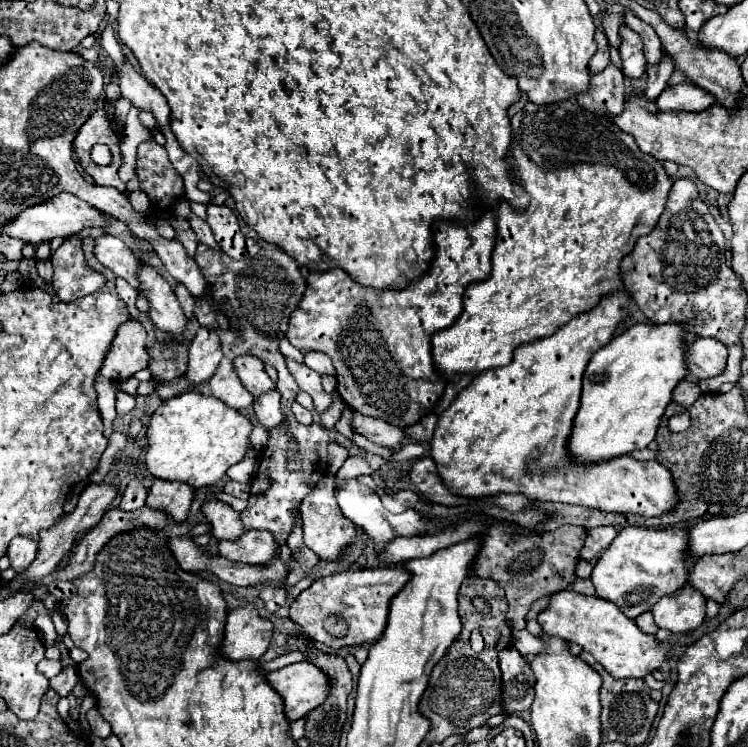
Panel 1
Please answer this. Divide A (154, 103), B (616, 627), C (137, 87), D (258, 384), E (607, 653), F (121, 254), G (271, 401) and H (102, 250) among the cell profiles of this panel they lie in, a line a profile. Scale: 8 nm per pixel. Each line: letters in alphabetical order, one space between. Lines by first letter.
A C
B E
D
F H
G

